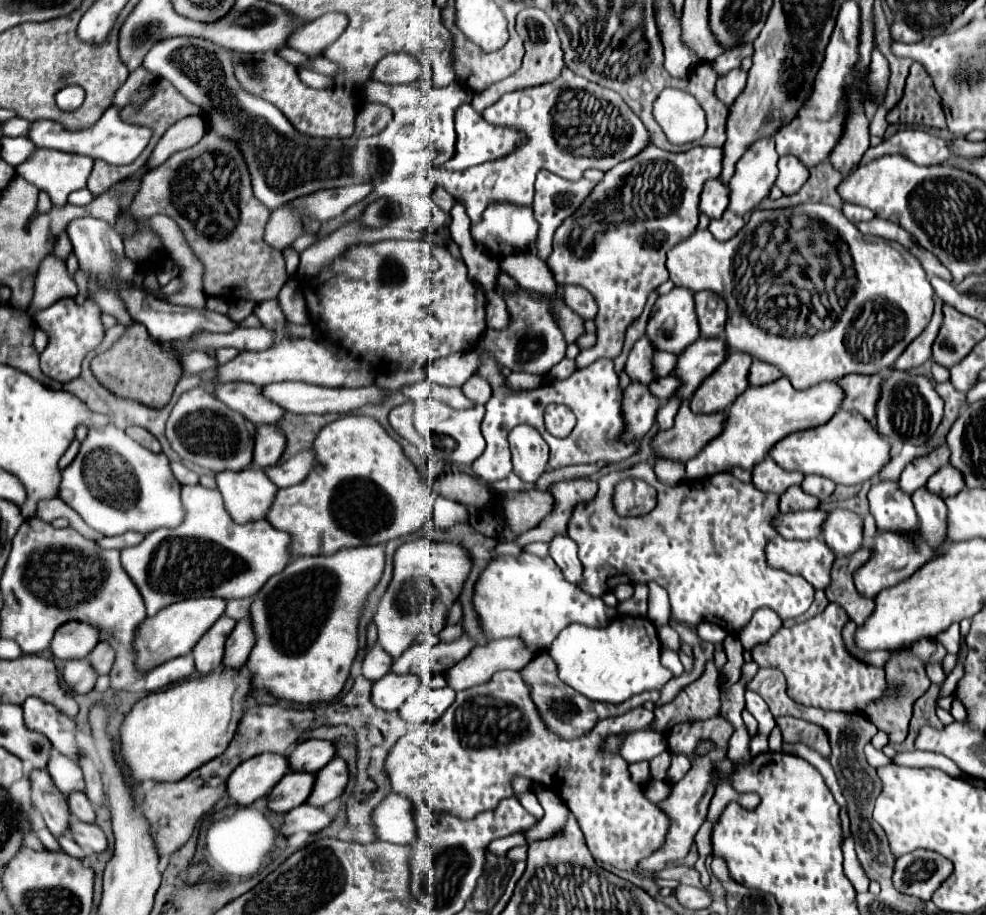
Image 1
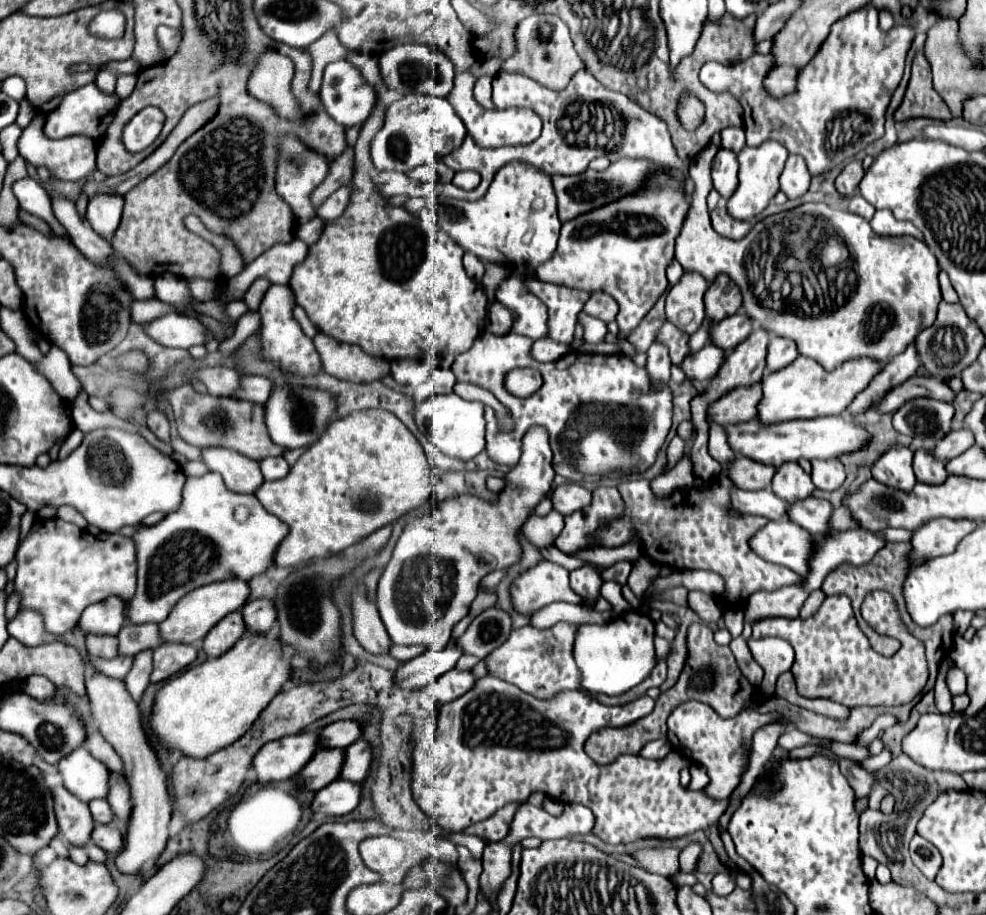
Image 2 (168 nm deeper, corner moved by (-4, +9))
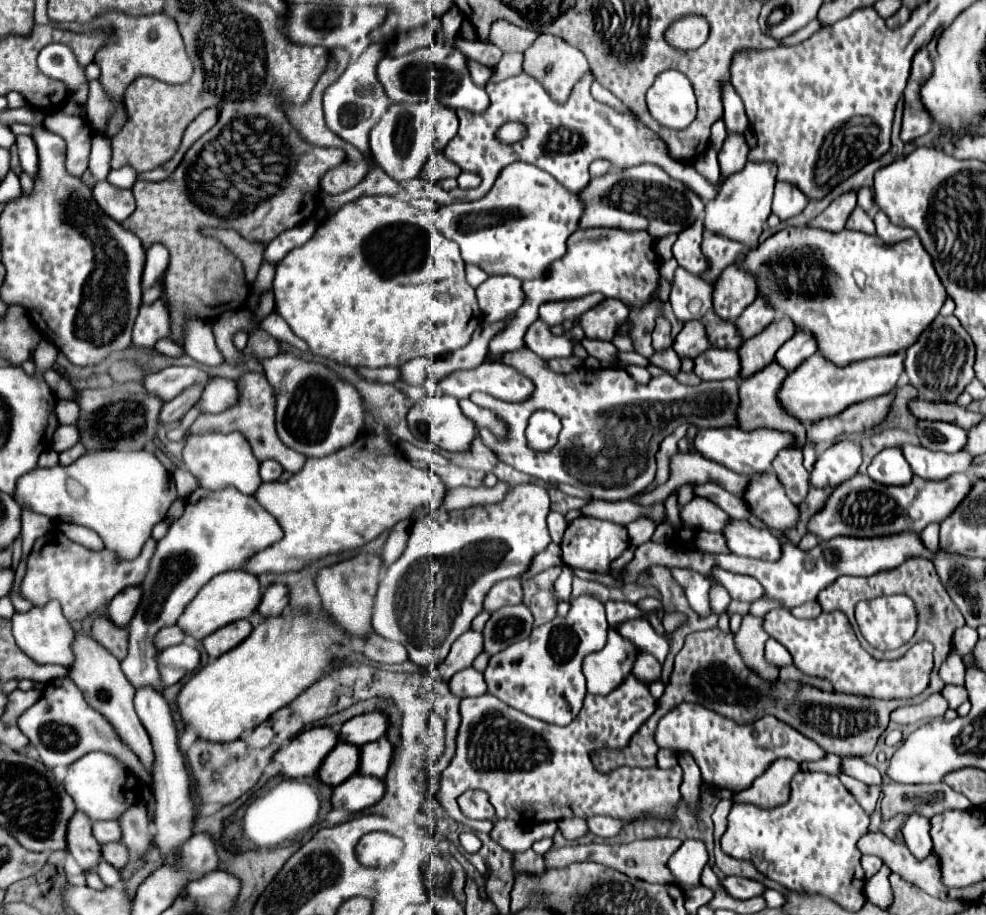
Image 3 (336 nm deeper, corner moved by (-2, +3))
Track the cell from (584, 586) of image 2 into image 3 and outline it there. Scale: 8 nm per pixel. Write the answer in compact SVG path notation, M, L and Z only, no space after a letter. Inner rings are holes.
M579 596L571 602L567 616L559 616L533 630L529 640L511 644L491 658L485 682L489 694L503 700L507 706L525 712L537 720L567 726L579 714L587 694L585 676L581 672L583 658L599 652L607 644L605 606L593 596Z

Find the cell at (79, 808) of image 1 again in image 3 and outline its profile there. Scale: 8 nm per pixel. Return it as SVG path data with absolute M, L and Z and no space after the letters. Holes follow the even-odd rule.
M115 820L109 822L93 822L93 836L99 844L121 842L121 826Z

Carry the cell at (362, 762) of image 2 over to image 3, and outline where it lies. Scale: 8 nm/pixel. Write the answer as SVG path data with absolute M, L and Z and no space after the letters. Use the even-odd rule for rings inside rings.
M383 736L375 742L369 742L361 748L359 772L383 778L391 764L391 756L393 756L393 744L389 742L387 736Z

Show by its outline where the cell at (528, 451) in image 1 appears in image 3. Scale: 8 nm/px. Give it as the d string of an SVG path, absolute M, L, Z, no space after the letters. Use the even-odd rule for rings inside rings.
M521 484L521 486L515 486L511 488L511 492L507 494L507 498L499 504L485 504L485 506L469 506L469 508L463 508L463 510L451 510L451 512L445 512L445 510L439 510L439 512L431 512L419 520L413 522L411 530L409 530L409 540L407 540L407 548L403 550L403 554L399 556L399 560L395 560L387 570L385 570L385 576L383 580L379 582L379 590L377 590L377 598L375 600L375 610L373 610L373 630L387 638L387 640L393 640L393 642L399 642L407 648L409 652L409 660L423 666L423 668L437 668L449 654L451 650L451 644L471 628L471 620L483 610L483 598L487 596L487 592L491 590L493 584L505 580L505 578L517 578L521 574L525 574L531 566L531 560L535 554L543 552L549 544L551 544L551 536L549 536L549 530L547 530L547 518L549 514L549 494L543 486L537 486L537 484Z

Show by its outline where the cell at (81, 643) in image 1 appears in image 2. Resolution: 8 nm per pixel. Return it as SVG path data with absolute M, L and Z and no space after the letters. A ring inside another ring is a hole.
M107 598L99 604L91 604L83 610L77 630L83 634L101 634L101 636L115 636L119 626L125 622L125 604L121 598Z

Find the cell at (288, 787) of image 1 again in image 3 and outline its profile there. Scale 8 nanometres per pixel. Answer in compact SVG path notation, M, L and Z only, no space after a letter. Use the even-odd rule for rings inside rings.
M339 742L325 758L325 762L319 768L319 778L329 784L329 786L337 786L341 782L345 782L347 778L351 778L357 770L359 770L359 758L361 758L361 750L355 744L347 744L347 742Z

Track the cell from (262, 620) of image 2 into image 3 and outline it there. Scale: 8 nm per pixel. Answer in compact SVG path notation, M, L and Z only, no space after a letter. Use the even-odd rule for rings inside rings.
M271 584L265 594L263 594L263 600L257 608L259 616L265 618L265 616L277 616L281 614L281 610L289 604L289 590L285 584Z

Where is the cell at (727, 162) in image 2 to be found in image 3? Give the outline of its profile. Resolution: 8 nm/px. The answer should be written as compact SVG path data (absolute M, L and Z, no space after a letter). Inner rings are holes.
M729 134L723 142L723 148L719 152L719 164L721 164L721 174L729 176L733 172L739 172L745 162L747 162L749 146L745 142L743 134Z

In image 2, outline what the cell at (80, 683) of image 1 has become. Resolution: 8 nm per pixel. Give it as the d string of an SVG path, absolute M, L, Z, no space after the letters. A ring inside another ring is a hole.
M89 634L85 638L87 644L87 654L95 658L115 658L117 656L117 646L115 646L115 636L93 636Z

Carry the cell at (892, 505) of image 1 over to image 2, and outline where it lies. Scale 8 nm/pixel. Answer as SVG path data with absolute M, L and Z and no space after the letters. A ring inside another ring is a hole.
M893 446L889 452L885 452L873 466L873 478L889 488L897 488L903 492L911 492L917 484L913 474L913 452L905 446Z

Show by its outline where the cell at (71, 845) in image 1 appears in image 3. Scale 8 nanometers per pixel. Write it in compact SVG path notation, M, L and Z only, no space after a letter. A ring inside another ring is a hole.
M101 860L99 864L97 864L97 874L101 876L101 880L107 884L107 886L117 886L117 884L121 884L121 874L119 874L119 870L115 870L111 864L107 864L105 860Z

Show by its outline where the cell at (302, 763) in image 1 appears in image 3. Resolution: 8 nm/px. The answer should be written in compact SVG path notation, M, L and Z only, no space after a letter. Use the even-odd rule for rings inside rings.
M383 712L361 714L357 718L347 720L341 726L341 740L349 742L349 744L363 746L367 742L375 742L381 736L385 736L387 728L389 728L389 720Z

